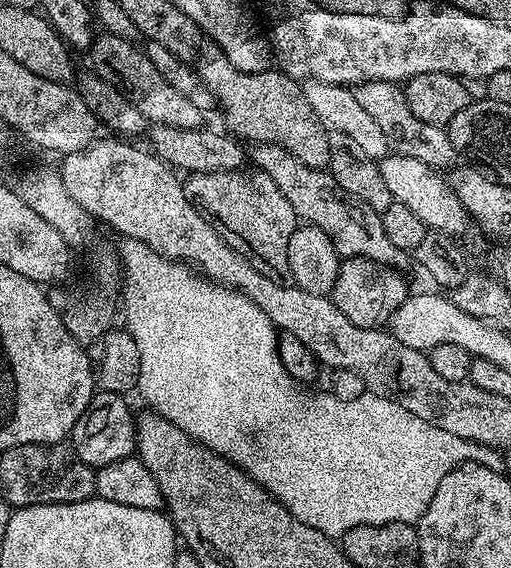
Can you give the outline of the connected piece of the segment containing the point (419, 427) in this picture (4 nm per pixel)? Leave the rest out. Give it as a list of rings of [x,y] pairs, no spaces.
[[[126,238],[120,244],[122,246],[119,246],[119,257],[125,283],[121,286],[119,306],[123,311],[123,318],[125,314],[124,329],[129,331],[131,340],[135,340],[135,348],[139,348],[139,380],[136,389],[141,390],[142,396],[145,397],[144,405],[159,416],[171,420],[175,428],[183,428],[183,432],[187,432],[199,444],[211,448],[219,456],[233,462],[244,474],[250,474],[270,496],[279,499],[296,518],[303,520],[303,524],[330,536],[343,535],[351,528],[378,526],[388,522],[416,524],[423,516],[423,512],[427,512],[427,504],[431,504],[431,496],[435,496],[447,472],[465,465],[466,462],[488,463],[489,457],[495,454],[494,447],[472,442],[463,436],[455,436],[452,432],[443,432],[443,428],[435,428],[435,424],[419,420],[419,416],[407,412],[407,408],[378,394],[361,392],[358,398],[336,398],[333,394],[304,394],[301,391],[304,389],[299,388],[298,383],[294,382],[292,376],[283,368],[283,360],[279,360],[277,351],[279,331],[267,316],[267,312],[259,308],[259,304],[243,296],[238,290],[210,282],[208,278],[198,274],[192,266],[165,258],[139,240]]]

